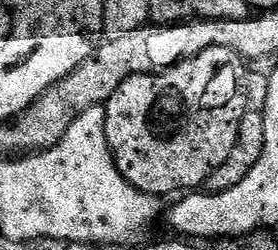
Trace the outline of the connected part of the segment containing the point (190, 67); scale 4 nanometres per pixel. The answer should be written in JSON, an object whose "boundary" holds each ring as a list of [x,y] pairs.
{"boundary":[[[211,47],[173,67],[122,81],[104,107],[106,137],[122,177],[134,189],[157,197],[203,188],[238,141],[238,129],[248,110],[249,72],[244,67],[245,60],[238,53]]]}

